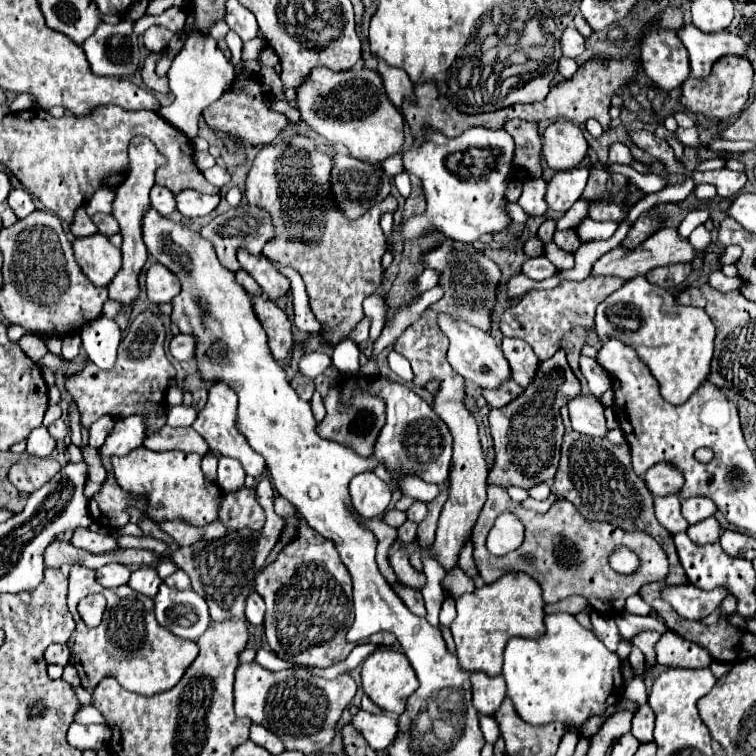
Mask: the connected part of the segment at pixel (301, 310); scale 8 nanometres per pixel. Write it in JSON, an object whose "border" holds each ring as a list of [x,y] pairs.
{"border":[[[274,263],[274,267],[276,267],[278,271],[282,271],[282,273],[292,281],[292,295],[294,295],[294,325],[298,327],[298,331],[306,331],[306,333],[310,333],[310,335],[318,335],[322,325],[314,319],[314,313],[310,311],[310,305],[308,305],[308,297],[306,297],[306,289],[304,289],[302,277],[300,277],[294,269],[280,267],[278,263]]]}

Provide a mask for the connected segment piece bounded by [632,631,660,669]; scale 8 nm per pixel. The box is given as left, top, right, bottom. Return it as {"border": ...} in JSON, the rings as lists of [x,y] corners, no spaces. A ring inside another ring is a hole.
{"border":[[[642,631],[642,633],[638,633],[632,639],[632,643],[644,653],[644,659],[646,659],[648,669],[656,667],[656,651],[654,651],[654,645],[656,645],[658,639],[660,639],[660,635],[656,631]]]}

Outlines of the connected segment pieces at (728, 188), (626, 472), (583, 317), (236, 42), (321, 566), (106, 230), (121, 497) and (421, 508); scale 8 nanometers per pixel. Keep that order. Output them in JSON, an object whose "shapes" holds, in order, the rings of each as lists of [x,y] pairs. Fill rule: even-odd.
{"shapes":[[[[718,169],[718,171],[706,171],[706,173],[688,173],[686,177],[692,177],[696,183],[712,183],[718,189],[720,199],[728,199],[736,195],[736,191],[742,189],[742,173],[734,173],[730,169]]],[[[563,406],[560,413],[565,433],[564,443],[562,443],[562,459],[560,459],[558,473],[554,477],[552,493],[572,501],[586,519],[608,521],[622,529],[644,529],[660,543],[660,547],[668,555],[670,575],[666,577],[666,583],[668,585],[690,583],[688,577],[684,577],[684,569],[680,569],[680,559],[676,557],[672,535],[654,517],[654,495],[648,491],[646,483],[634,473],[630,465],[628,445],[612,447],[608,445],[604,437],[588,437],[588,435],[576,433],[572,431],[567,406]],[[602,451],[610,453],[610,459],[600,459]]],[[[586,277],[584,281],[560,281],[550,291],[528,291],[518,303],[506,305],[498,323],[506,337],[518,337],[526,341],[538,359],[550,359],[558,349],[562,337],[574,327],[594,327],[594,313],[610,293],[620,289],[628,279],[620,277]]],[[[228,31],[226,33],[226,43],[228,43],[230,51],[232,51],[232,61],[236,65],[236,59],[240,59],[240,53],[242,53],[242,39],[238,35],[234,35],[232,31]]],[[[300,517],[298,537],[278,555],[272,565],[266,565],[256,581],[256,593],[266,601],[266,639],[270,649],[284,661],[306,667],[330,667],[344,661],[354,649],[346,641],[352,609],[350,573],[340,561],[332,541],[320,537]]],[[[96,213],[96,215],[92,215],[92,221],[94,221],[94,223],[96,223],[96,227],[100,229],[100,233],[102,233],[102,235],[106,235],[106,237],[110,237],[110,235],[118,233],[118,223],[116,223],[116,219],[114,219],[112,215]]],[[[108,473],[102,489],[90,499],[90,515],[94,521],[118,529],[128,523],[128,513],[124,511],[128,509],[128,503],[134,503],[134,497],[128,497],[128,493],[120,489],[114,473]]],[[[414,501],[414,503],[412,503],[412,507],[408,507],[406,515],[408,515],[408,519],[410,519],[410,521],[420,523],[420,521],[426,517],[426,503],[422,503],[422,501]]]]}

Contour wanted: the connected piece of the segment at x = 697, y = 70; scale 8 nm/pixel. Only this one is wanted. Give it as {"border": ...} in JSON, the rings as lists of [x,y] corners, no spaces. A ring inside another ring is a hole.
{"border":[[[688,25],[688,27],[682,27],[678,35],[690,53],[690,69],[692,69],[692,77],[696,79],[708,77],[712,65],[720,57],[726,57],[726,55],[748,57],[744,39],[730,31],[702,33],[694,25]]]}

